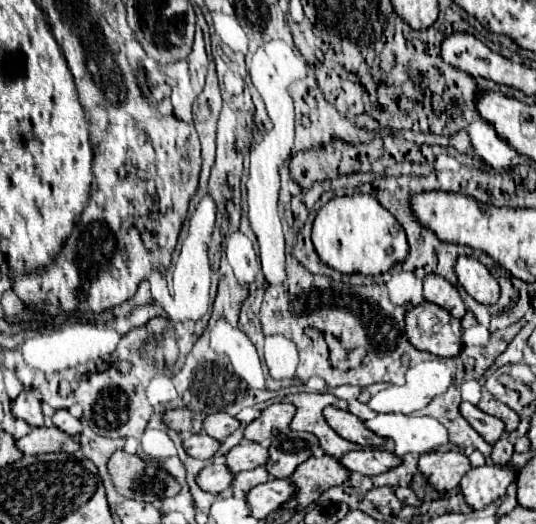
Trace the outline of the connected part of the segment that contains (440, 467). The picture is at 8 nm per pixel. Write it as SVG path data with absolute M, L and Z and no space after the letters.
M434 450L420 456L418 462L424 478L440 492L458 488L462 476L472 468L470 460L464 452L458 450Z

